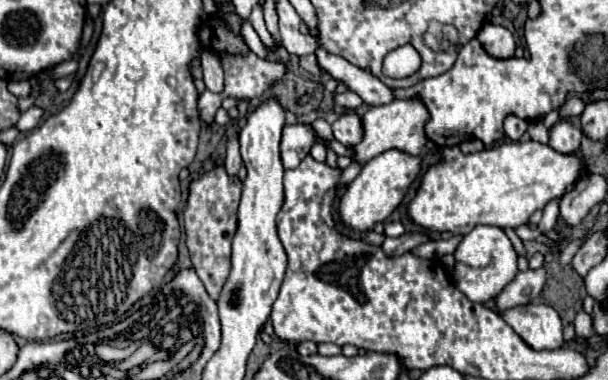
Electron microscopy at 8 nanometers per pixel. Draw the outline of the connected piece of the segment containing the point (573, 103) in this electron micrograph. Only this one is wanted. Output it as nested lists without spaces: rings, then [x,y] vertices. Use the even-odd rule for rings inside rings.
[[[570,97],[570,99],[558,109],[558,113],[560,113],[562,119],[570,119],[570,117],[578,117],[578,115],[582,113],[582,109],[584,109],[582,99],[580,99],[580,97]]]

